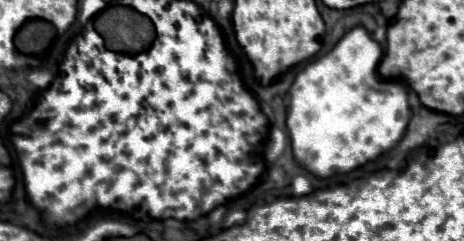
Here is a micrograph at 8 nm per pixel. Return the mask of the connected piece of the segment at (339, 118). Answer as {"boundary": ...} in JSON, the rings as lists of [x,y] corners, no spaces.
{"boundary":[[[357,26],[337,42],[337,48],[307,64],[291,84],[285,124],[291,138],[293,158],[313,176],[331,178],[335,174],[347,174],[391,150],[401,140],[411,116],[407,88],[401,80],[379,80],[377,66],[381,58],[381,46],[371,38],[365,28]]]}

